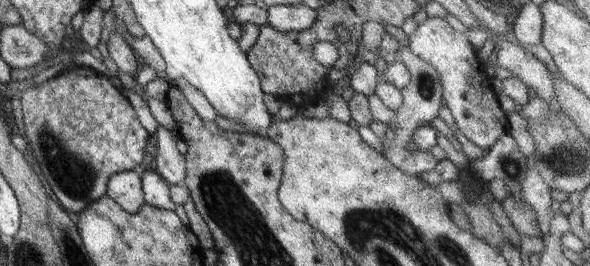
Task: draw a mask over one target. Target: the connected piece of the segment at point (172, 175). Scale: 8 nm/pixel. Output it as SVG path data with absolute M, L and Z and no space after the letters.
M157 125L156 131L151 136L155 139L156 148L156 153L152 161L153 170L166 183L182 185L185 177L184 155L178 152L170 131L162 125Z

